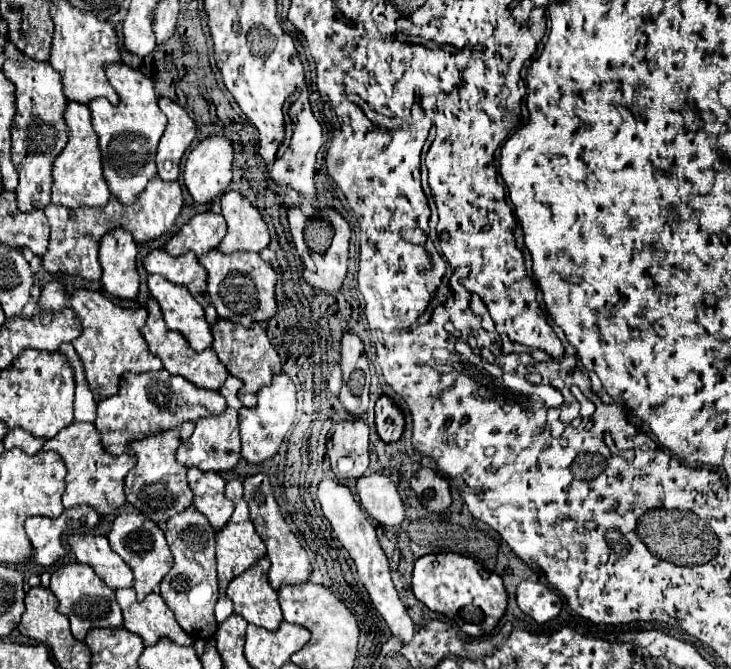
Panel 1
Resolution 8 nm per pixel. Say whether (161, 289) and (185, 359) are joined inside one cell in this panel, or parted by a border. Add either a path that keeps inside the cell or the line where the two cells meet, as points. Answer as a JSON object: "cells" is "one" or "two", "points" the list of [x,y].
{"cells":"two","points":[[152,296],[159,303],[163,320],[169,330],[180,332],[195,352],[202,352],[212,347]]}

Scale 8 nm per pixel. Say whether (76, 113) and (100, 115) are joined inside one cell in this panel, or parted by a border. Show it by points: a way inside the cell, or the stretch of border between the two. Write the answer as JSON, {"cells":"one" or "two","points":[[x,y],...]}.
{"cells":"two","points":[[88,105],[91,113],[91,122],[98,136],[101,162],[104,170],[103,174],[106,177],[107,186],[112,194]]}

